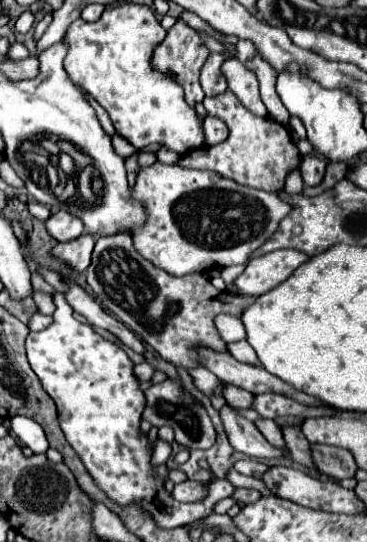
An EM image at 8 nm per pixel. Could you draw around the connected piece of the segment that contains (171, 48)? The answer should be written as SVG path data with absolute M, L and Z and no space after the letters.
M178 20L178 22L166 32L166 38L154 48L154 52L152 52L152 66L154 66L154 70L164 72L166 76L172 76L172 78L184 88L184 98L186 98L186 102L194 108L198 102L204 100L204 94L202 94L198 76L200 76L200 70L202 70L208 54L210 54L210 50L208 50L206 44L202 42L200 34L198 34L194 28L190 28L186 22Z

